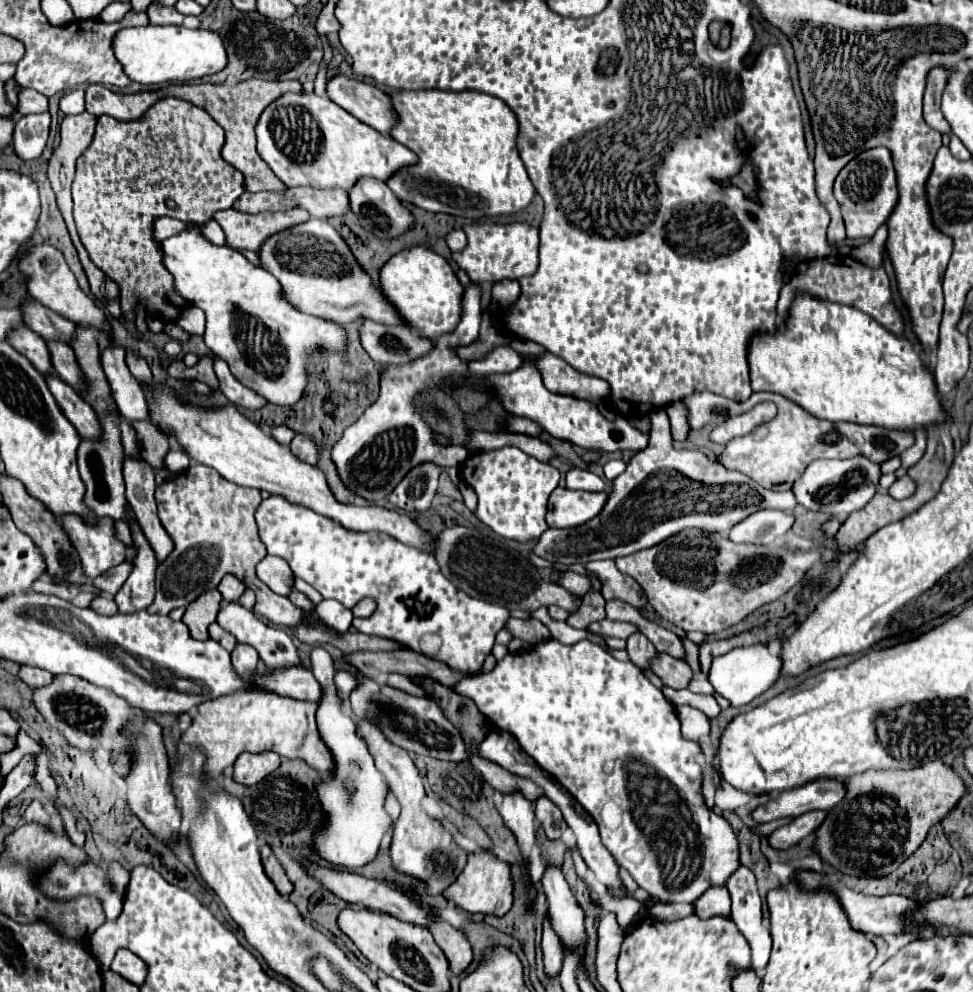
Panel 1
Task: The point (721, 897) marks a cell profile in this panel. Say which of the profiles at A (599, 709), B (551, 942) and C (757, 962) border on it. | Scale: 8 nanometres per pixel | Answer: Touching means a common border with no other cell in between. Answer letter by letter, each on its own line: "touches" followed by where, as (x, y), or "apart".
A: touches (706, 890)
B: apart
C: touches (730, 900)

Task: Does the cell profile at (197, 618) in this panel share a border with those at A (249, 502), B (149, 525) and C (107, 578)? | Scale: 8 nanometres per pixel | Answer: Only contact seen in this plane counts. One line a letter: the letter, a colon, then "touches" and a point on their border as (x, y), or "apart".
A: touches (198, 595)
B: apart
C: apart

